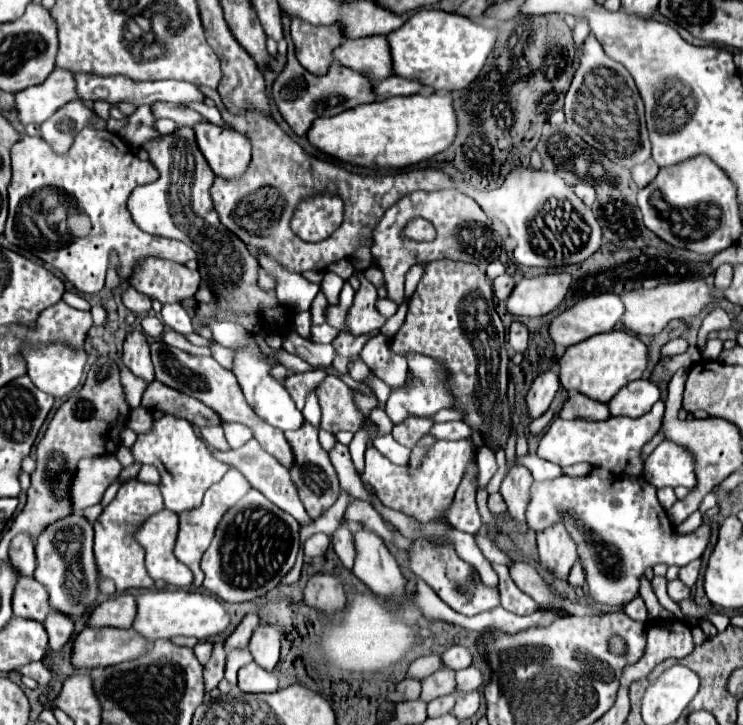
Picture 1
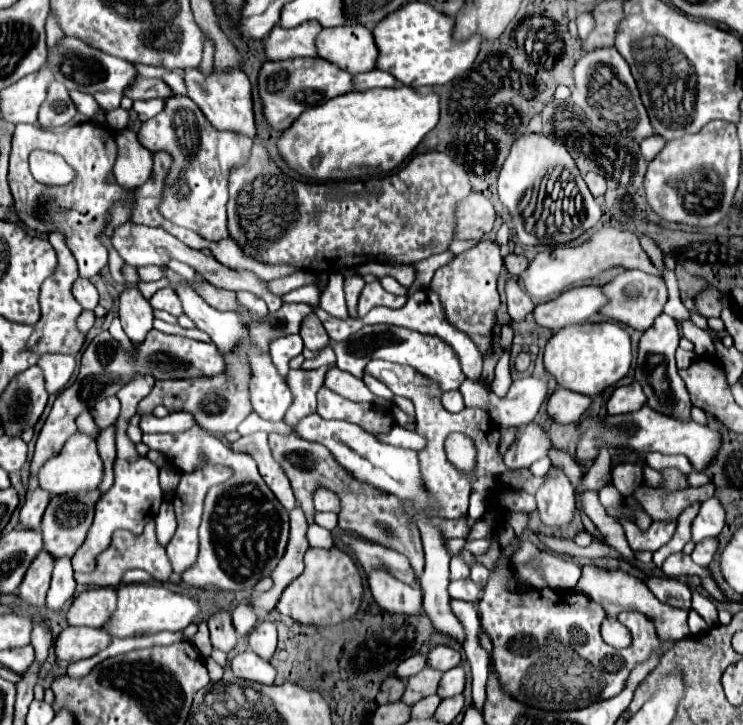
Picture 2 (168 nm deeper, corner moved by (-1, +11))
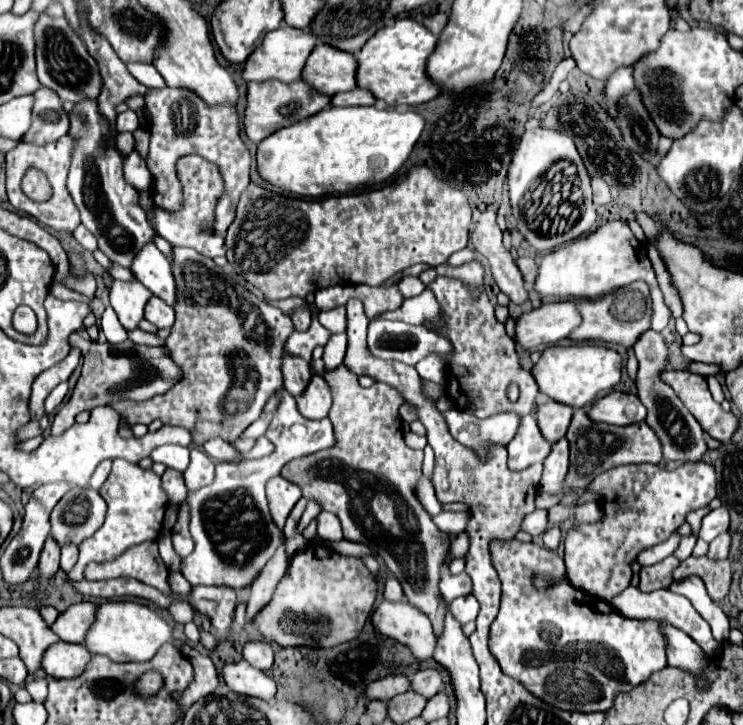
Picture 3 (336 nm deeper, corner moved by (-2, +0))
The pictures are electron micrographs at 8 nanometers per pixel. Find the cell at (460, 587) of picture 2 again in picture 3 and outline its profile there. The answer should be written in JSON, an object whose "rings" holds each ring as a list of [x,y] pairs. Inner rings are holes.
{"rings":[[[459,596],[451,602],[451,614],[455,616],[455,620],[459,620],[461,624],[467,624],[471,620],[477,618],[479,612],[479,602],[475,596]]]}

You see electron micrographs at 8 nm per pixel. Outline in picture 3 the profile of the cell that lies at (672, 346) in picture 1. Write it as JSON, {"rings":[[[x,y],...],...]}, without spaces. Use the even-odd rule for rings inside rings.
{"rings":[[[647,330],[637,340],[633,350],[635,350],[635,356],[639,360],[639,374],[637,374],[637,382],[635,382],[637,396],[643,402],[643,406],[647,408],[645,422],[655,430],[655,434],[659,436],[659,440],[663,444],[665,462],[669,462],[669,460],[697,462],[707,452],[703,428],[693,418],[693,414],[685,408],[685,404],[679,400],[679,396],[673,392],[673,388],[669,388],[669,384],[665,384],[665,380],[661,380],[661,374],[665,372],[667,358],[669,358],[667,340],[663,338],[663,334],[659,334],[655,330]]]}

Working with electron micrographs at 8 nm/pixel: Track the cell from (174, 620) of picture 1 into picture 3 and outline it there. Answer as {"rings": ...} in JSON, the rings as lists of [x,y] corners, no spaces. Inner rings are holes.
{"rings":[[[109,600],[99,604],[97,618],[85,636],[85,646],[93,654],[103,654],[113,662],[145,662],[173,638],[173,626],[161,618],[157,608],[135,600]]]}

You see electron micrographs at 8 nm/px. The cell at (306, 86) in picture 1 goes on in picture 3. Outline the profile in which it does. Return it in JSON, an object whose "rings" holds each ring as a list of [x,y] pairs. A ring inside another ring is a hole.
{"rings":[[[299,78],[291,84],[285,84],[285,82],[279,82],[279,80],[249,82],[247,110],[245,110],[245,132],[247,132],[249,140],[259,144],[267,136],[271,136],[273,132],[277,132],[285,126],[291,126],[295,122],[301,122],[301,120],[321,112],[327,106],[331,106],[331,96],[313,90],[313,86],[303,78]]]}

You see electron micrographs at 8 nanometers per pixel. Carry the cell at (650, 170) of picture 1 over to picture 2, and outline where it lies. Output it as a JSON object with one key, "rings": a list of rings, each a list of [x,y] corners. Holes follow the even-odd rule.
{"rings":[[[656,133],[650,135],[650,137],[646,137],[646,139],[642,139],[640,147],[642,147],[644,159],[646,159],[646,161],[652,161],[652,159],[664,149],[664,145],[666,145],[664,137],[660,137],[660,135],[656,135]]]}

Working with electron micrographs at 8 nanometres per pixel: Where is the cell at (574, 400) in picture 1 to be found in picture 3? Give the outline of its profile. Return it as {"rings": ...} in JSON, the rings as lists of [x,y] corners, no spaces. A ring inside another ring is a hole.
{"rings":[[[547,400],[537,406],[537,424],[543,432],[543,436],[555,444],[557,440],[565,438],[567,428],[573,418],[573,408],[565,406],[555,400]]]}

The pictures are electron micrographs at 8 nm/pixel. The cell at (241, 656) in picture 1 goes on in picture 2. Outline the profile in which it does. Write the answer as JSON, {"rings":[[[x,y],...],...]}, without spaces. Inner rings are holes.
{"rings":[[[240,601],[238,607],[232,611],[232,621],[238,635],[246,635],[256,623],[256,611],[248,601]]]}

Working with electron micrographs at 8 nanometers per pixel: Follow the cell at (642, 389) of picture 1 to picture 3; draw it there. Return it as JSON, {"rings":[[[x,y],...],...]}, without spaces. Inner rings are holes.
{"rings":[[[611,392],[605,398],[597,400],[589,408],[589,418],[593,422],[605,422],[613,426],[627,426],[645,420],[645,406],[635,394]]]}

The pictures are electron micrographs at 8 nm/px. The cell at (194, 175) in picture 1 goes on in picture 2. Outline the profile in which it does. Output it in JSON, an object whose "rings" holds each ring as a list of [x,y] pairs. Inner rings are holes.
{"rings":[[[186,95],[168,97],[164,101],[162,113],[158,113],[154,119],[148,119],[146,123],[142,123],[142,127],[138,131],[138,141],[148,151],[168,151],[174,157],[174,165],[166,177],[164,197],[162,197],[162,205],[160,205],[162,215],[168,217],[172,223],[192,229],[210,241],[228,237],[228,229],[226,229],[228,177],[230,177],[232,169],[236,169],[248,161],[254,141],[246,135],[240,135],[234,131],[218,131],[216,127],[212,127],[212,123],[204,117],[204,113],[198,109],[198,105]]]}

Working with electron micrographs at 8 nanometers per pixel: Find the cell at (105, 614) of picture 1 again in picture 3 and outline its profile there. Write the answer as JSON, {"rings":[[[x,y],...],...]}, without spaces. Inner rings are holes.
{"rings":[[[77,602],[59,614],[51,630],[65,642],[83,642],[97,614],[95,602]]]}

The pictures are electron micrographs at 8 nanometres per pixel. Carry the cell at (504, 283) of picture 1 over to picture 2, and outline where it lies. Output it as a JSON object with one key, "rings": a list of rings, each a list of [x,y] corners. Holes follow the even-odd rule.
{"rings":[[[508,253],[504,257],[504,263],[506,263],[506,269],[510,271],[510,275],[514,275],[514,277],[520,277],[528,269],[528,259],[524,255]]]}

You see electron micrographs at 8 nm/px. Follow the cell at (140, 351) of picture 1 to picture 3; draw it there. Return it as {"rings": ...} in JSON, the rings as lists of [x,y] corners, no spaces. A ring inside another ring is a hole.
{"rings":[[[115,280],[111,286],[111,306],[119,316],[119,322],[125,330],[139,328],[143,320],[145,304],[153,294],[141,282],[119,282]]]}

